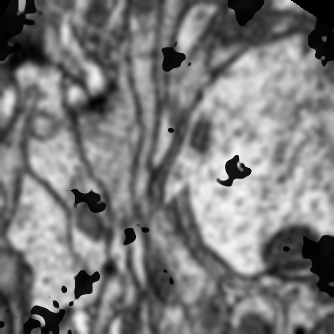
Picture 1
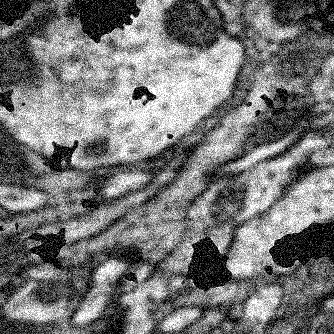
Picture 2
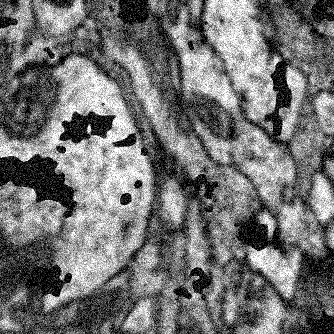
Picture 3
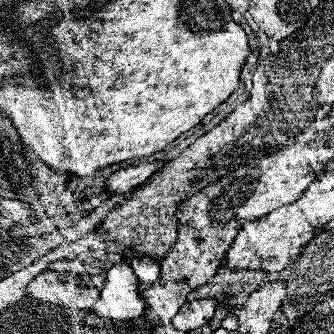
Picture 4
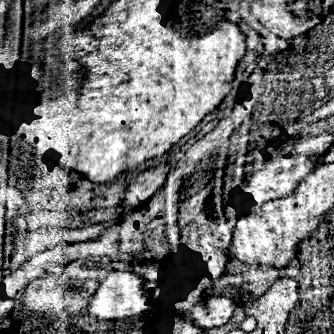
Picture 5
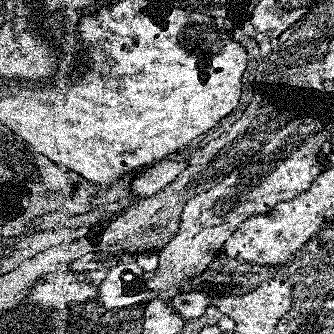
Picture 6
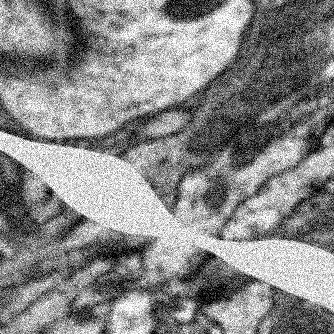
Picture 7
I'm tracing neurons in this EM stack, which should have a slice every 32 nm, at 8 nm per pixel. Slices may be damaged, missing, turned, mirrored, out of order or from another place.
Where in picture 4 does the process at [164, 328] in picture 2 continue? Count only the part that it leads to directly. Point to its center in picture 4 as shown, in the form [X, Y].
[192, 315]

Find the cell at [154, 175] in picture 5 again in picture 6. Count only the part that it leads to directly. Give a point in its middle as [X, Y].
[149, 184]

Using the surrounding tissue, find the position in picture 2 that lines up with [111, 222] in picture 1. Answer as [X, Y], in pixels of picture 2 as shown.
[214, 182]

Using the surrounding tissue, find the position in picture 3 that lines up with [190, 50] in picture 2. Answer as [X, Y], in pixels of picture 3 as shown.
[51, 121]

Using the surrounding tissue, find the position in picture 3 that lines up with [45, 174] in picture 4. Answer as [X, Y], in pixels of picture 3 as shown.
[121, 279]

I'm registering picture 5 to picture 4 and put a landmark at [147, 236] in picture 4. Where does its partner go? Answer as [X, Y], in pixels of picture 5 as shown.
[153, 246]

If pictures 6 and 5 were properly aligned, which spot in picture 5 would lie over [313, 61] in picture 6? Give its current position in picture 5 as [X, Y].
[324, 71]

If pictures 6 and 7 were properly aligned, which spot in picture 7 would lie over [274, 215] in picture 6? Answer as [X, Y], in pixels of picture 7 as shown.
[263, 192]

